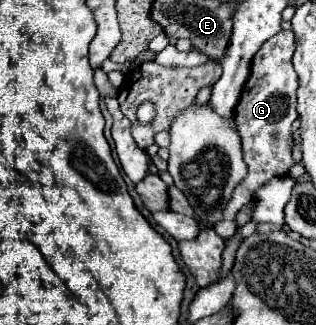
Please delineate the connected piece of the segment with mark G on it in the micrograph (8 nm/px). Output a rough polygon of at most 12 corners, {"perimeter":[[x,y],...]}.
{"perimeter":[[294,34],[256,52],[234,110],[248,174],[214,230],[292,158]]}

